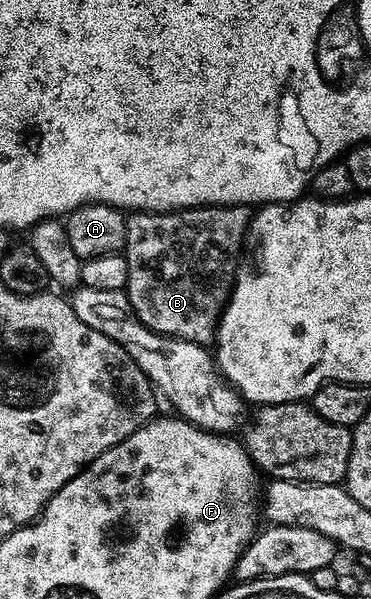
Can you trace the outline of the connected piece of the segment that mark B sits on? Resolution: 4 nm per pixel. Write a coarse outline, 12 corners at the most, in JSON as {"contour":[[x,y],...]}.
{"contour":[[250,211],[127,216],[142,325],[208,345]]}

